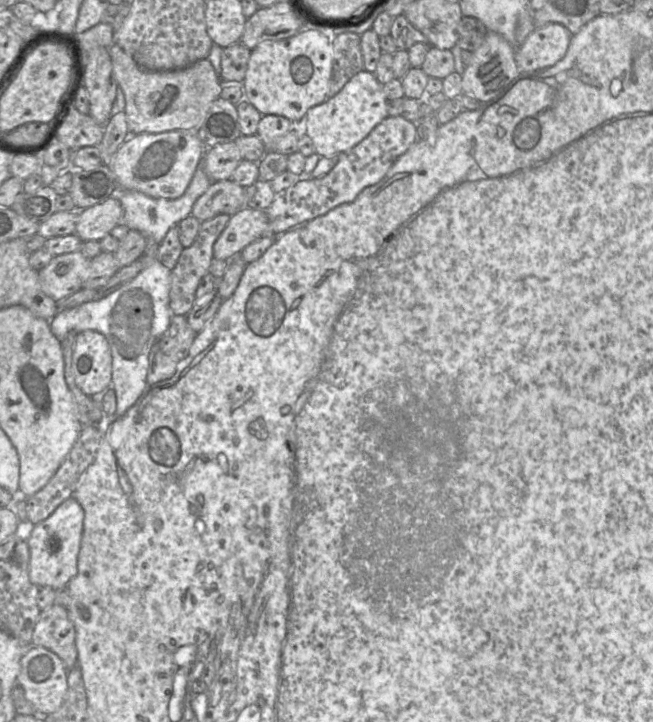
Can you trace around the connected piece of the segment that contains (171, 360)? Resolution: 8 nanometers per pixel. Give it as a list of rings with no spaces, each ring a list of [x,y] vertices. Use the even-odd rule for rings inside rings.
[[[172,316],[169,328],[153,345],[149,354],[149,385],[174,376],[178,363],[188,356],[197,334],[186,316]]]

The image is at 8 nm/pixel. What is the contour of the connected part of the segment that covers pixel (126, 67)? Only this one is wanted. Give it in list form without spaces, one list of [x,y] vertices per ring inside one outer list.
[[[116,43],[109,48],[109,53],[115,79],[126,99],[125,114],[130,134],[162,133],[173,130],[197,132],[197,129],[205,120],[211,105],[220,98],[224,83],[208,59],[201,59],[180,70],[148,71],[141,68],[136,61]]]

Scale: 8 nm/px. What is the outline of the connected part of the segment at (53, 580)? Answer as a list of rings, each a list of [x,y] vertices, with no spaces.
[[[72,496],[63,501],[45,520],[35,524],[29,539],[29,577],[38,587],[58,590],[67,586],[78,572],[78,555],[83,534],[84,510]]]

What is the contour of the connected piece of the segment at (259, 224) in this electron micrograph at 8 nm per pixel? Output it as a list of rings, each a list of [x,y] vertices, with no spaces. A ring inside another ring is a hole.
[[[243,207],[231,216],[214,244],[214,259],[229,261],[257,239],[268,234],[268,215],[264,210]]]

